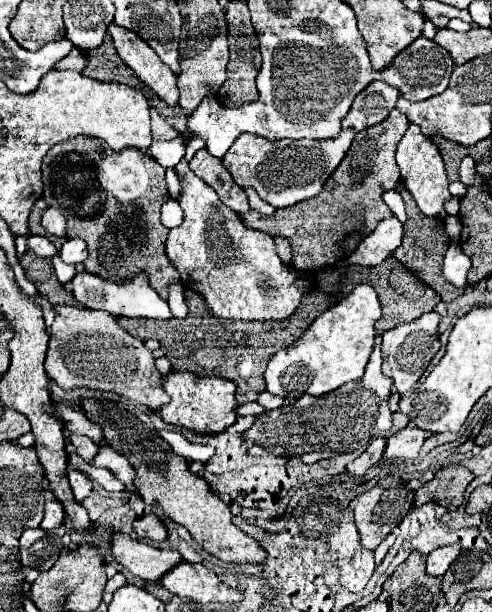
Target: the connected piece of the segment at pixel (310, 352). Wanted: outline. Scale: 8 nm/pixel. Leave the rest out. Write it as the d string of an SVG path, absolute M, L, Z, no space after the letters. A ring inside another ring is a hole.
M357 285L353 293L343 297L341 303L321 313L293 345L281 349L277 355L271 357L265 371L267 391L277 397L291 397L303 393L325 395L339 389L347 381L361 379L373 351L373 323L379 317L381 303L375 289L371 285Z

